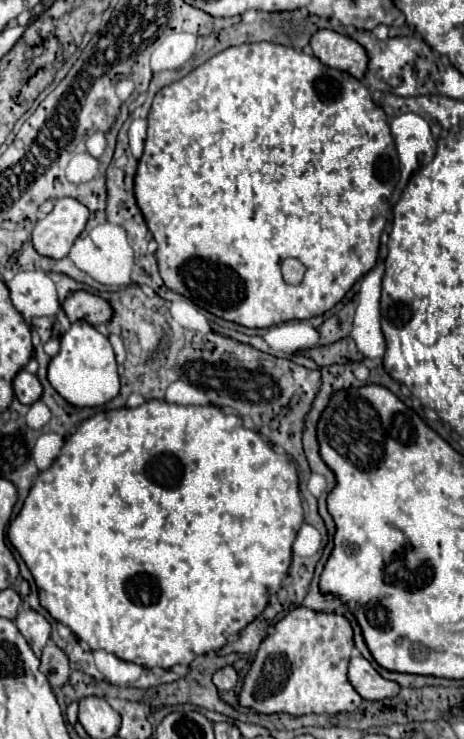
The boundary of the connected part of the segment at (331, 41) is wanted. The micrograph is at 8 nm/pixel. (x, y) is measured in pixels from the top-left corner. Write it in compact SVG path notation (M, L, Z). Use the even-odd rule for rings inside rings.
M318 30L310 40L310 48L322 64L348 72L350 76L362 80L368 58L364 48L352 38L332 30Z

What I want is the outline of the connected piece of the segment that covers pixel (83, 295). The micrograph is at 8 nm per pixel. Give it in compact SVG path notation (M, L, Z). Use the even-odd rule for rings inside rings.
M74 292L72 296L68 296L62 302L62 310L66 312L70 322L86 320L92 326L108 324L110 316L112 316L112 310L110 310L108 302L102 300L100 296L88 294L88 292Z

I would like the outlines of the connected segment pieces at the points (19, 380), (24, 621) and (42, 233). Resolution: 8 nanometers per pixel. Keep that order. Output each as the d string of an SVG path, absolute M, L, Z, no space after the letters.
M20 370L14 378L14 394L22 404L30 406L42 398L42 384L36 378L36 374Z
M26 608L26 610L20 610L20 614L16 618L16 626L22 632L22 636L26 638L26 642L30 644L36 658L40 658L42 648L50 640L50 624L48 624L48 620L42 614L38 614L36 610Z
M74 198L56 200L54 210L34 226L32 242L36 252L54 260L68 256L74 240L86 226L88 214L88 208Z

